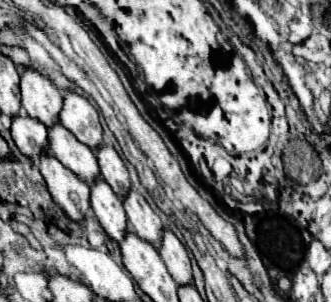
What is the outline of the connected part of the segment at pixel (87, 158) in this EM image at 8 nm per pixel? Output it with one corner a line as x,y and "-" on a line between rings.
61,124
49,128
49,142
51,142
51,154
61,164
65,164
65,168
69,168
79,180
91,186
101,178
97,156
91,152
89,146
81,144
67,128
63,128

